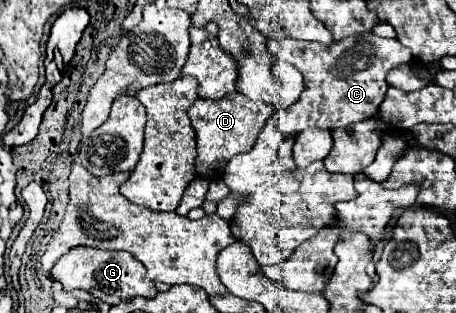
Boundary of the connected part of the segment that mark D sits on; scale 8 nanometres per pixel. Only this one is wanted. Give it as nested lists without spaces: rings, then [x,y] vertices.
[[[230,93],[222,99],[196,99],[188,115],[196,133],[196,173],[210,181],[218,181],[224,175],[226,163],[240,153],[246,153],[254,147],[258,133],[264,129],[266,121],[276,113],[274,105],[252,101],[246,95]]]

